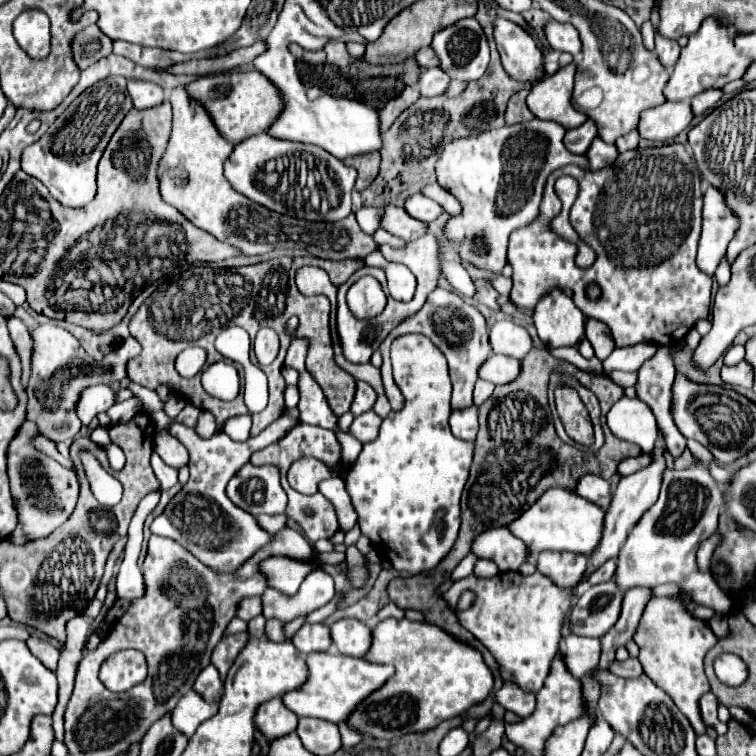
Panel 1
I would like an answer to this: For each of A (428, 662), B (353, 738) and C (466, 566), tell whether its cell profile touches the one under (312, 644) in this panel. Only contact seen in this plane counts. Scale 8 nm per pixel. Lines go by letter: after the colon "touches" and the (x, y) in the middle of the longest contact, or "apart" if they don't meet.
A: apart
B: apart
C: apart

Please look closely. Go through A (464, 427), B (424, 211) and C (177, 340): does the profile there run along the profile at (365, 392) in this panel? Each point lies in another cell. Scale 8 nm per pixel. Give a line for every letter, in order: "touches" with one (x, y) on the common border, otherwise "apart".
A: apart
B: apart
C: touches (352, 396)

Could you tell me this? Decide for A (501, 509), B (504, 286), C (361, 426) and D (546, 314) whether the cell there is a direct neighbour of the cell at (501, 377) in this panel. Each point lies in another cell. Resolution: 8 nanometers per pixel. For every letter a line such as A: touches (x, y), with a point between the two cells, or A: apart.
A: touches (514, 378)
B: apart
C: apart
D: apart

